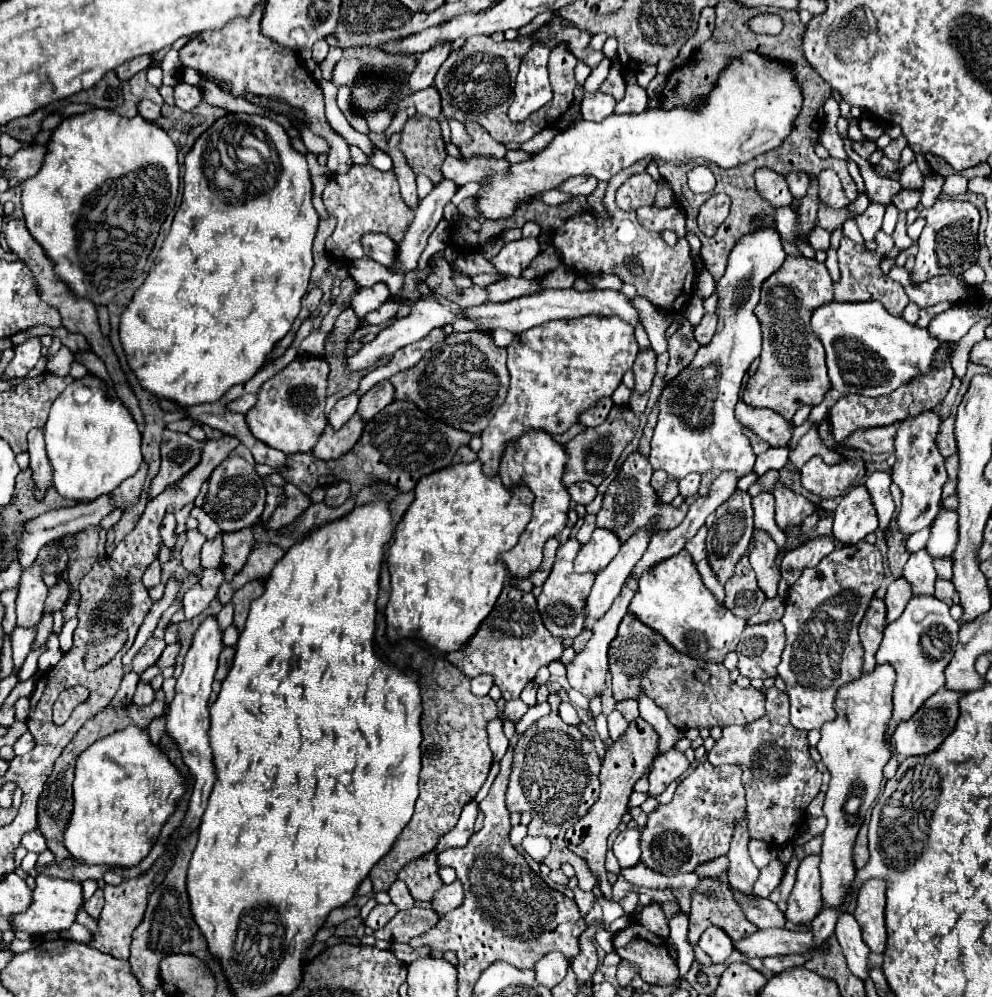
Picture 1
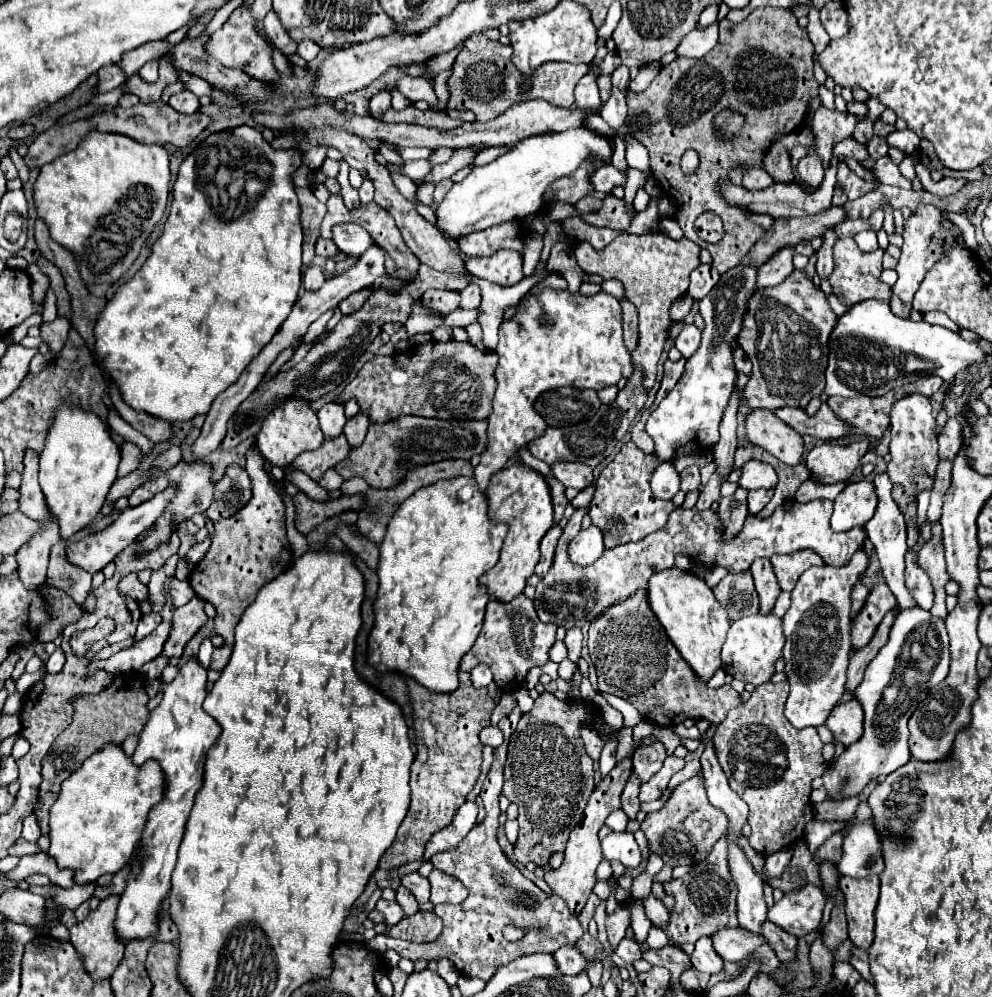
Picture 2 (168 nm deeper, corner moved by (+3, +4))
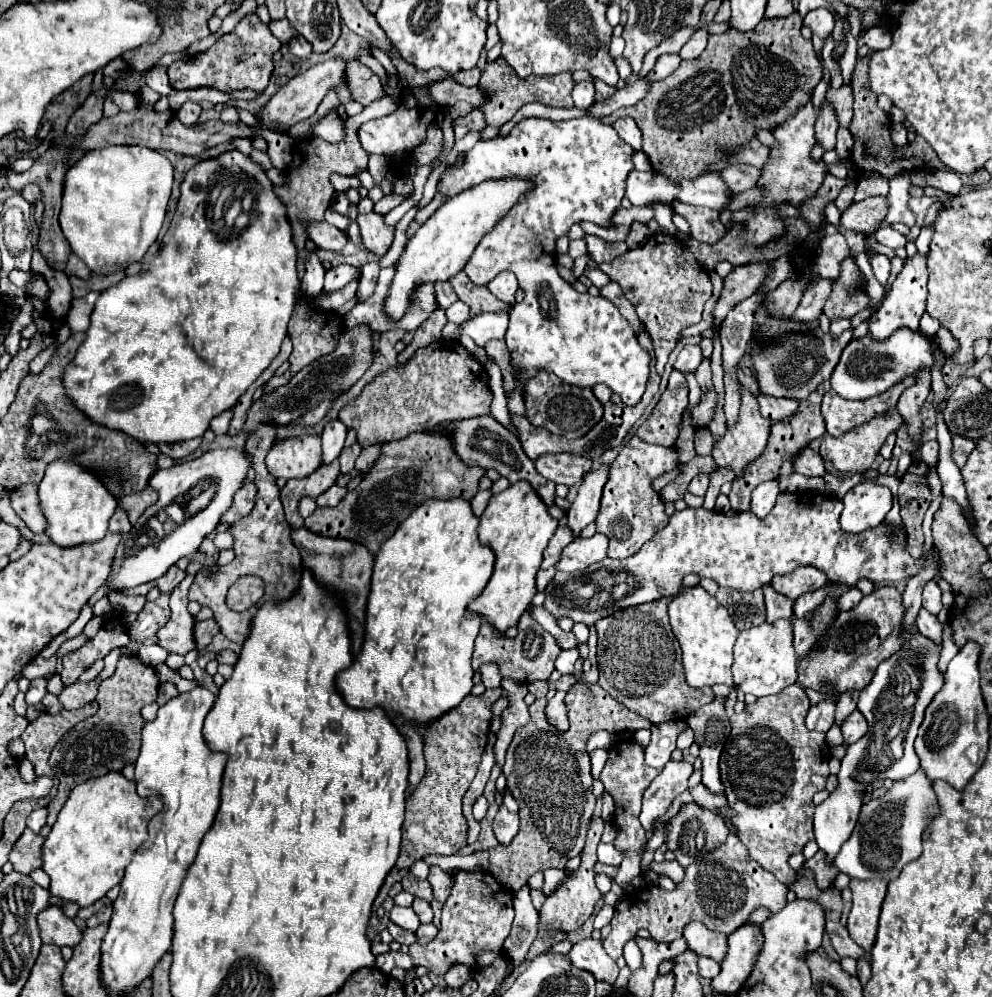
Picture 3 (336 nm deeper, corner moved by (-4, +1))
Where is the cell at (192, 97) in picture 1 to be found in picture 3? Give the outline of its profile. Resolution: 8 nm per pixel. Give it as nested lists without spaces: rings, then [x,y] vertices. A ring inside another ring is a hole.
[[[184,102],[184,104],[180,106],[180,110],[178,110],[178,118],[180,118],[180,122],[184,122],[186,126],[190,126],[190,124],[196,124],[196,122],[198,122],[200,112],[202,112],[202,108],[200,108],[196,102]]]

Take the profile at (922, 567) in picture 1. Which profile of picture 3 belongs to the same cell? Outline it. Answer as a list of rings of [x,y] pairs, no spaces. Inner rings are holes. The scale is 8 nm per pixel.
[[[928,580],[926,586],[924,586],[924,592],[922,592],[922,606],[932,612],[932,614],[938,614],[942,610],[942,592],[940,592],[940,586],[936,584],[936,580]]]

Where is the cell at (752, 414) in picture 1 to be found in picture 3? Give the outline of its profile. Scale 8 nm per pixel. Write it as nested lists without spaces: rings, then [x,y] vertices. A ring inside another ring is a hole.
[[[810,446],[800,450],[792,458],[792,466],[794,466],[794,472],[804,474],[804,476],[824,476],[824,462],[820,454],[816,454]]]

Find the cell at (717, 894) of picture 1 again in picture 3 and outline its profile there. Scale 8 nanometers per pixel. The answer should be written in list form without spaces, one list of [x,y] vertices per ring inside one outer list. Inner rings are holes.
[[[732,832],[726,844],[706,854],[702,862],[690,864],[684,880],[676,884],[672,892],[660,886],[648,886],[638,896],[636,892],[624,894],[614,906],[614,918],[610,922],[612,932],[604,940],[604,950],[612,960],[618,960],[622,956],[622,946],[632,940],[640,928],[646,928],[656,942],[682,938],[682,930],[690,922],[702,922],[714,932],[732,934],[758,906],[766,906],[774,912],[784,908],[786,892],[788,888],[754,862],[742,840]]]

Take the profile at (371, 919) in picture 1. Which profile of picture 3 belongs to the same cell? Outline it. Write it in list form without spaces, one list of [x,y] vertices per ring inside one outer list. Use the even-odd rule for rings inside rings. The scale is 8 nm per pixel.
[[[394,906],[390,910],[390,920],[410,932],[416,932],[416,928],[420,926],[420,920],[416,916],[416,912],[412,908],[402,908],[402,906]]]

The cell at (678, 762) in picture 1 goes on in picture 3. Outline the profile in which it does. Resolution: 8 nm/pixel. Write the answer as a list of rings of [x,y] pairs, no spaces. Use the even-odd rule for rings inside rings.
[[[670,760],[664,770],[652,780],[652,784],[644,792],[640,822],[646,830],[652,830],[652,820],[666,814],[672,800],[686,790],[686,782],[692,774],[692,764],[682,760]]]

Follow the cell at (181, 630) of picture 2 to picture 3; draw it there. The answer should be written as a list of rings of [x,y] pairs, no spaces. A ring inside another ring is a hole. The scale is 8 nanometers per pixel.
[[[202,620],[202,622],[196,622],[194,626],[194,642],[198,646],[198,652],[204,652],[204,648],[212,642],[212,636],[220,632],[216,620]]]

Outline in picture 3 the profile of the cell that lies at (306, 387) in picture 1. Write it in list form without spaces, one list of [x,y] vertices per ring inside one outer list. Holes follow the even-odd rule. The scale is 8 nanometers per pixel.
[[[302,434],[278,440],[268,456],[266,466],[274,478],[304,478],[322,464],[320,436]]]

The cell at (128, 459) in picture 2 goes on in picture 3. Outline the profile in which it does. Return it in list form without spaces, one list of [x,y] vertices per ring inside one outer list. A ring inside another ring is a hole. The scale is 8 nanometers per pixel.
[[[118,504],[114,516],[110,518],[110,528],[108,528],[108,530],[110,530],[110,532],[124,532],[124,534],[126,534],[126,532],[130,532],[130,526],[132,526],[132,524],[130,524],[130,520],[126,518],[126,512],[124,512],[122,506]]]

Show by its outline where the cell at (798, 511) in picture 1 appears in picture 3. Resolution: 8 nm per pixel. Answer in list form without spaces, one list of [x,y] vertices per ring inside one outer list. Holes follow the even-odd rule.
[[[742,388],[740,420],[712,448],[712,458],[722,468],[732,468],[740,478],[750,462],[762,456],[770,434],[770,422],[760,414],[758,400]]]

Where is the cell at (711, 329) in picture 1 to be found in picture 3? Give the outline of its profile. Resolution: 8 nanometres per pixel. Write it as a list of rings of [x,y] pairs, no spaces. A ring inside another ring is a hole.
[[[686,344],[680,350],[674,368],[680,370],[680,372],[694,372],[700,362],[702,362],[702,350],[700,350],[700,346],[698,344]]]

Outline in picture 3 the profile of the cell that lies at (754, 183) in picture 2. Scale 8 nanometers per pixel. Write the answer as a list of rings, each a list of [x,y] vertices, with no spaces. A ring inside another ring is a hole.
[[[734,164],[722,170],[722,178],[726,180],[728,188],[738,194],[744,190],[750,190],[758,184],[758,178],[762,176],[760,168],[754,168],[750,164]]]

